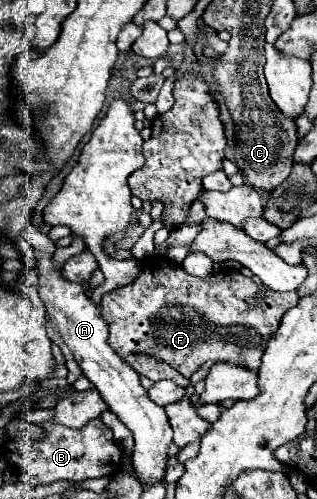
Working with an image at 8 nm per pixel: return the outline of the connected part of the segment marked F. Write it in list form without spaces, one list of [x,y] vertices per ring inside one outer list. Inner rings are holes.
[[[148,258],[142,262],[142,274],[132,284],[102,296],[100,310],[108,322],[108,344],[112,344],[120,358],[126,358],[128,354],[148,354],[190,378],[208,360],[234,362],[250,370],[258,370],[260,358],[264,354],[264,342],[278,328],[280,316],[288,308],[296,306],[298,300],[300,298],[296,292],[276,292],[270,288],[260,292],[252,278],[246,278],[236,270],[222,270],[218,276],[214,276],[214,280],[208,280],[190,276],[182,266],[176,266],[170,260]],[[258,294],[262,294],[260,302],[256,302]]]

